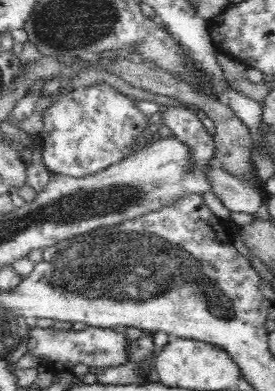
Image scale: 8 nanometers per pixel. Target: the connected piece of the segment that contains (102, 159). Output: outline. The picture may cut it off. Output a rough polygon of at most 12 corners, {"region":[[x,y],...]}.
{"region":[[106,82],[42,112],[50,175],[119,162],[147,128],[137,102]]}

